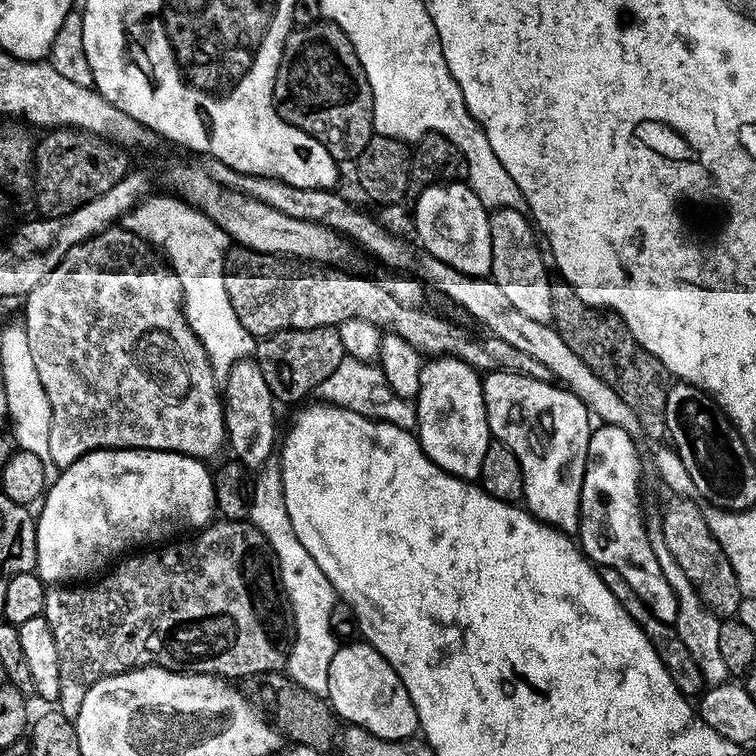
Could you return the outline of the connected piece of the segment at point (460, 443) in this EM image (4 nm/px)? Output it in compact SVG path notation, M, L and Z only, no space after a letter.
M453 356L429 359L420 370L420 392L415 396L416 426L422 450L459 480L479 481L482 458L490 443L488 415L481 373Z

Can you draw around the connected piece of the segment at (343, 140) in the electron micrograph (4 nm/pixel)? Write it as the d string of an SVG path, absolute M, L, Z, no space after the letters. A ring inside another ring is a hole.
M317 22L289 32L276 75L276 113L318 138L337 162L355 161L373 136L374 98L350 38L336 24Z

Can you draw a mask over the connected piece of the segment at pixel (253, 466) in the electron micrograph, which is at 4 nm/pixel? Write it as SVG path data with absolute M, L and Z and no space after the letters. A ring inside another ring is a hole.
M249 358L246 360L239 360L226 373L224 380L223 397L225 401L224 424L225 435L229 446L232 448L233 457L240 461L241 464L246 465L253 472L259 471L265 467L274 450L274 444L278 442L278 432L276 436L276 414L274 406L276 407L276 399L272 391L268 387L266 380L262 377L261 368L257 366L255 359Z

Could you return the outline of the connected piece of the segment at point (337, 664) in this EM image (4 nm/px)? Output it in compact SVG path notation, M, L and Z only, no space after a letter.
M344 642L337 647L330 662L326 699L341 721L362 726L370 734L378 734L378 738L406 740L417 735L420 727L414 702L410 702L402 678L367 642Z

